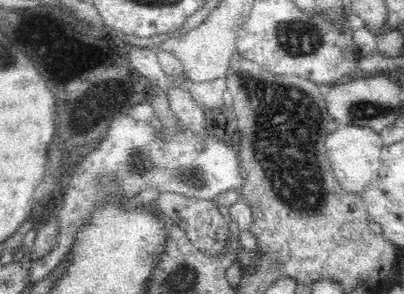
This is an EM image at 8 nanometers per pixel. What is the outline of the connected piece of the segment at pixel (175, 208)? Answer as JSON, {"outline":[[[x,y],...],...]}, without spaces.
{"outline":[[[164,192],[160,193],[156,204],[159,211],[187,232],[188,239],[194,244],[194,247],[209,256],[218,256],[218,254],[222,256],[224,254],[224,250],[228,246],[228,236],[233,233],[231,231],[233,226],[230,220],[226,220],[226,216],[219,212],[220,206],[217,203]]]}

